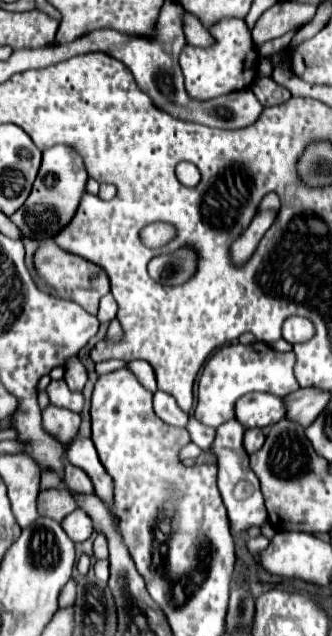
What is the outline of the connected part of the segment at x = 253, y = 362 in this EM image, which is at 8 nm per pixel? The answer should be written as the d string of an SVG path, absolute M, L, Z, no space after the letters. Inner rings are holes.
M255 341L253 345L233 343L217 349L215 355L209 357L209 361L203 367L203 373L199 379L197 407L193 417L203 425L217 427L217 425L223 425L225 421L235 419L235 403L241 399L241 395L273 389L275 395L287 397L289 393L299 389L293 377L293 365L295 365L293 353L279 353L261 341Z

